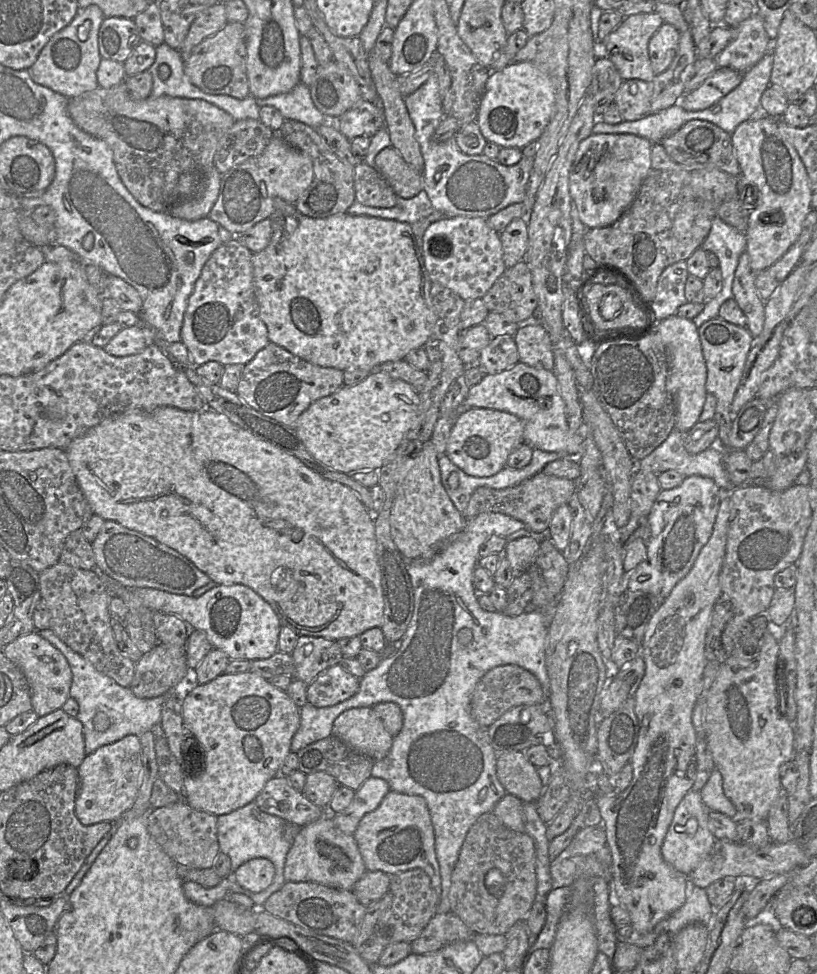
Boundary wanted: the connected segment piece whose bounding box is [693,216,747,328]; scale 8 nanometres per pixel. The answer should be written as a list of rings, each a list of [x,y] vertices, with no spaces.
[[[715,216],[710,232],[701,244],[701,248],[711,251],[717,256],[723,277],[723,286],[715,298],[705,301],[703,310],[693,319],[697,328],[706,321],[718,317],[721,305],[733,297],[734,274],[739,257],[746,251],[747,240],[743,233]]]

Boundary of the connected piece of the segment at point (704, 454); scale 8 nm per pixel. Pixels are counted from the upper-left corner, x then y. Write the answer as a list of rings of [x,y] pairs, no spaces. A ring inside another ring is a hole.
[[[673,429],[667,439],[660,444],[652,453],[645,458],[636,461],[636,469],[652,472],[659,475],[668,470],[677,470],[684,479],[688,476],[699,475],[711,478],[724,492],[730,492],[735,486],[730,482],[723,464],[723,455],[726,448],[721,440],[717,438],[714,444],[708,449],[698,453],[690,454],[684,447],[685,433],[678,429]]]

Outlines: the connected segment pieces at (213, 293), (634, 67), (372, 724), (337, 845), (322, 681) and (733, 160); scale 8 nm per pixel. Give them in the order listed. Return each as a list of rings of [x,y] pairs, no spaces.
[[[237,240],[222,243],[205,263],[188,299],[181,328],[181,342],[188,348],[193,366],[217,361],[223,366],[246,364],[269,342],[267,326],[260,317],[255,295],[253,253]]]
[[[639,13],[624,17],[619,26],[605,38],[608,58],[616,66],[623,80],[640,79],[652,82],[656,76],[649,57],[649,41],[654,33],[665,23],[655,13]]]
[[[372,707],[352,708],[340,714],[333,723],[332,734],[354,751],[374,761],[383,759],[388,754],[393,743],[393,736],[387,732]]]
[[[326,813],[318,820],[301,827],[287,853],[284,878],[288,882],[316,882],[340,890],[350,890],[367,872],[353,835],[339,831]]]
[[[339,664],[327,668],[307,685],[307,703],[316,708],[336,705],[359,690],[360,679]]]
[[[700,119],[690,120],[680,129],[665,137],[661,144],[664,146],[667,154],[684,167],[699,169],[718,168],[735,177],[741,175],[731,135],[709,121]]]

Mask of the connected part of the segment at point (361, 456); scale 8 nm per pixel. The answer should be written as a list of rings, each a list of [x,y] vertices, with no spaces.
[[[374,369],[360,383],[343,385],[331,395],[314,401],[297,419],[294,429],[306,449],[319,461],[348,475],[358,471],[372,471],[384,466],[395,453],[403,437],[414,426],[420,403],[414,386]]]

